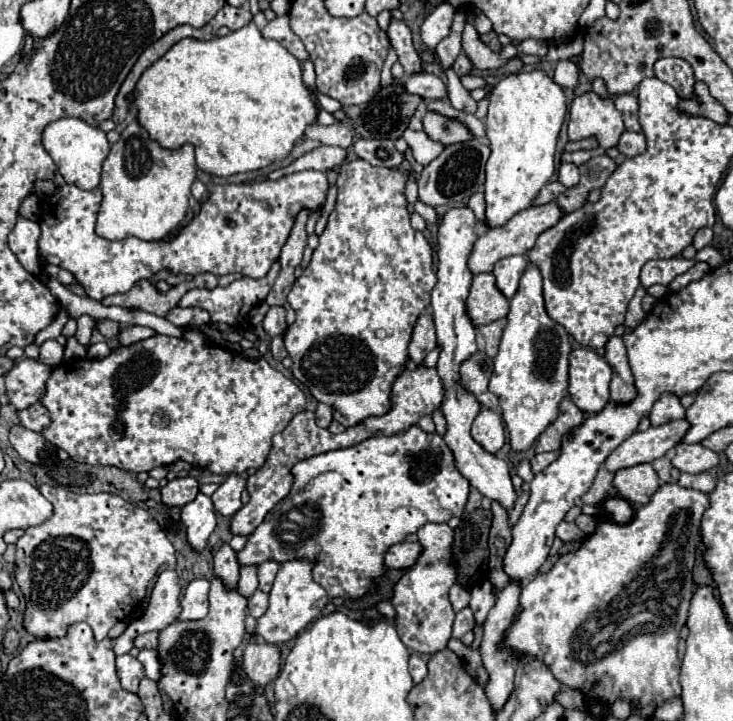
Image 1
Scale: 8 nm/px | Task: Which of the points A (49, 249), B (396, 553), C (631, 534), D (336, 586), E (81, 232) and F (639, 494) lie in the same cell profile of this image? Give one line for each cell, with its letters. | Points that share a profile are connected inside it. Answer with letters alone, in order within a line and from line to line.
A E
B
C
D
F

